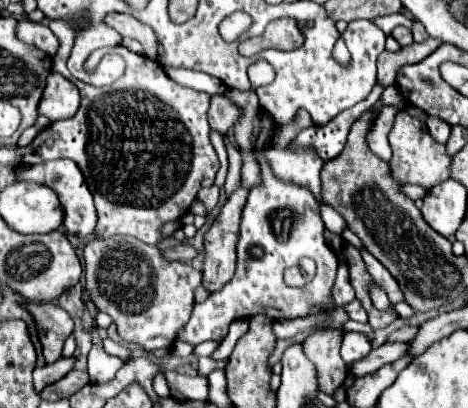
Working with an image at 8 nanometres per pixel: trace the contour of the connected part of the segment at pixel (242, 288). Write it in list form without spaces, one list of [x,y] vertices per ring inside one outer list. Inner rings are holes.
[[[261,159],[261,175],[263,175],[263,183],[249,191],[247,203],[241,213],[235,275],[221,291],[209,295],[203,303],[195,305],[193,317],[189,319],[185,329],[181,329],[181,333],[177,335],[179,341],[187,341],[191,345],[199,345],[203,341],[221,341],[227,335],[229,323],[237,317],[253,317],[257,313],[263,313],[263,315],[269,315],[271,319],[297,319],[297,317],[307,317],[313,305],[315,307],[323,305],[325,311],[335,311],[337,307],[331,299],[331,289],[335,283],[339,261],[337,261],[337,255],[327,245],[327,241],[323,239],[323,221],[321,221],[321,215],[317,213],[317,201],[313,201],[313,195],[301,189],[299,185],[285,185],[277,181],[263,159]],[[301,257],[309,257],[317,261],[317,275],[305,287],[289,287],[283,281],[283,271],[287,267],[293,267]]]

